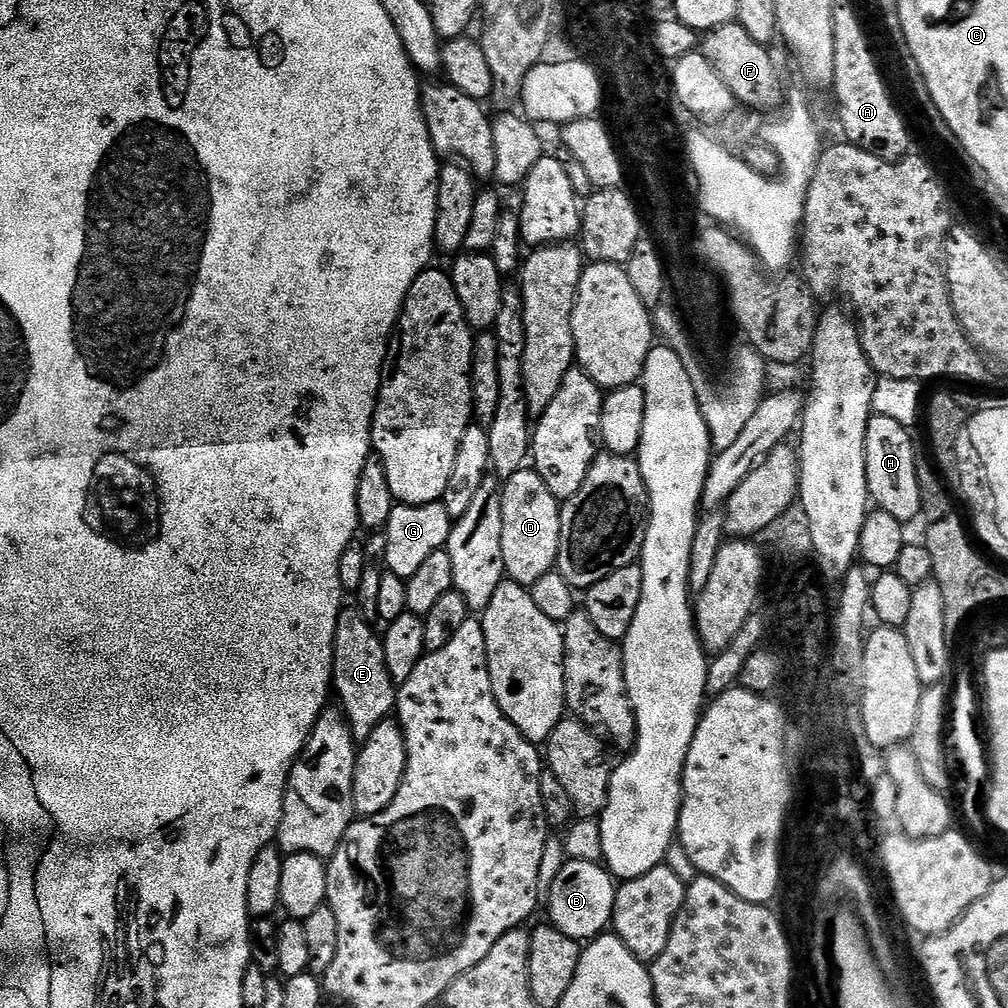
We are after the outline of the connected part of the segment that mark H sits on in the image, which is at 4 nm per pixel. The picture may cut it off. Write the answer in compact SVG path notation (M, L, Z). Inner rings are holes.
M873 415L866 426L864 457L866 458L866 482L871 503L879 511L894 514L902 522L909 522L922 512L922 494L918 486L916 458L918 449L912 441L913 433L894 422L894 418Z

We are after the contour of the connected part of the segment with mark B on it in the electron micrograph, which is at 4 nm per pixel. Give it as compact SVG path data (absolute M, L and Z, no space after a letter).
M569 859L549 890L547 919L571 940L591 942L611 925L616 890L614 877L607 867L594 861Z

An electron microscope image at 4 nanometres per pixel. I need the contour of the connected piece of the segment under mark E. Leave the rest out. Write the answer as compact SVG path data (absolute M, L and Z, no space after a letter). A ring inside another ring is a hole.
M345 607L338 618L338 626L334 630L334 654L332 655L332 688L338 699L339 707L344 710L344 717L352 731L353 738L358 742L366 741L374 730L393 715L396 707L397 685L390 678L390 670L386 670L386 654L384 641L379 631L372 629L372 624L359 607Z

